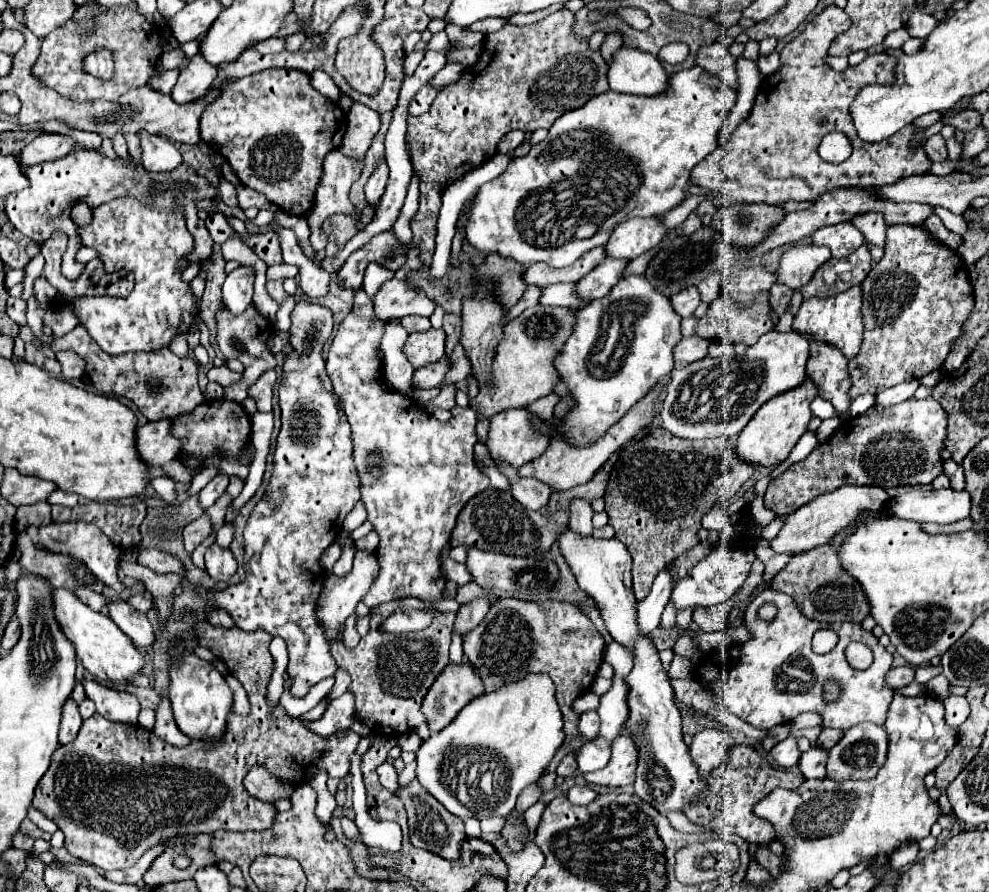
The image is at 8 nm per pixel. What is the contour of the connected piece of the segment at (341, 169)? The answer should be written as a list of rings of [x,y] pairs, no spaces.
[[[340,150],[336,152],[330,152],[324,160],[324,174],[322,174],[322,180],[318,184],[318,190],[316,190],[316,202],[314,202],[314,212],[308,216],[308,224],[310,224],[310,244],[315,251],[324,250],[328,243],[328,235],[322,231],[322,225],[324,220],[330,216],[330,214],[346,214],[346,216],[354,216],[356,214],[356,208],[354,204],[348,200],[348,193],[352,184],[360,177],[362,173],[362,161],[354,161],[346,156],[342,156]]]

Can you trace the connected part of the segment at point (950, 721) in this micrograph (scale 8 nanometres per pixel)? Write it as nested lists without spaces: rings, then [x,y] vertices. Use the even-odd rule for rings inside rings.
[[[948,694],[948,698],[944,700],[944,708],[946,708],[946,724],[954,730],[958,730],[958,726],[968,718],[968,702],[964,696],[954,696]]]

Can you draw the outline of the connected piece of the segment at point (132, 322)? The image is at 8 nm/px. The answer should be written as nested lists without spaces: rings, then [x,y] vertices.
[[[184,186],[180,188],[160,188],[154,190],[150,206],[142,206],[142,202],[134,196],[120,196],[118,200],[110,200],[94,210],[94,220],[86,228],[78,228],[78,234],[82,238],[84,246],[94,248],[100,252],[100,258],[108,270],[120,270],[126,268],[136,276],[136,288],[128,298],[78,298],[74,302],[66,302],[60,294],[56,300],[72,306],[78,314],[80,324],[86,326],[90,336],[100,344],[100,348],[108,354],[126,354],[126,352],[138,352],[138,350],[158,350],[162,346],[168,346],[170,340],[186,332],[194,320],[196,312],[196,300],[190,292],[190,286],[180,280],[180,274],[176,274],[176,264],[186,258],[186,254],[192,252],[194,240],[192,234],[186,228],[186,220],[178,202],[178,196],[184,196]]]

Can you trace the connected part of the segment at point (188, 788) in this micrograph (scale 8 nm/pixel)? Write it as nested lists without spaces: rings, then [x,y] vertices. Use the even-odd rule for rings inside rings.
[[[196,622],[194,636],[198,646],[208,648],[216,658],[224,660],[228,672],[238,678],[248,694],[250,700],[250,714],[248,716],[228,716],[226,736],[214,750],[204,750],[198,740],[192,740],[184,748],[170,746],[140,726],[126,726],[114,724],[104,720],[100,714],[90,716],[82,722],[82,728],[74,742],[66,746],[58,746],[52,756],[52,764],[38,782],[34,790],[34,808],[40,810],[44,816],[54,820],[66,836],[64,848],[100,868],[100,870],[118,870],[130,868],[138,858],[152,848],[154,844],[162,844],[174,836],[188,836],[188,834],[210,834],[214,830],[260,830],[270,828],[274,824],[276,806],[274,802],[264,802],[250,796],[244,788],[244,776],[250,772],[254,764],[262,764],[274,776],[290,782],[290,786],[300,786],[308,782],[316,772],[326,770],[332,778],[344,778],[350,770],[350,756],[354,754],[360,736],[350,728],[344,730],[344,736],[338,738],[332,734],[330,738],[322,738],[298,718],[286,718],[282,706],[270,708],[266,700],[266,688],[274,670],[274,660],[270,656],[268,644],[272,636],[268,632],[244,632],[240,628],[218,628],[206,622]]]

